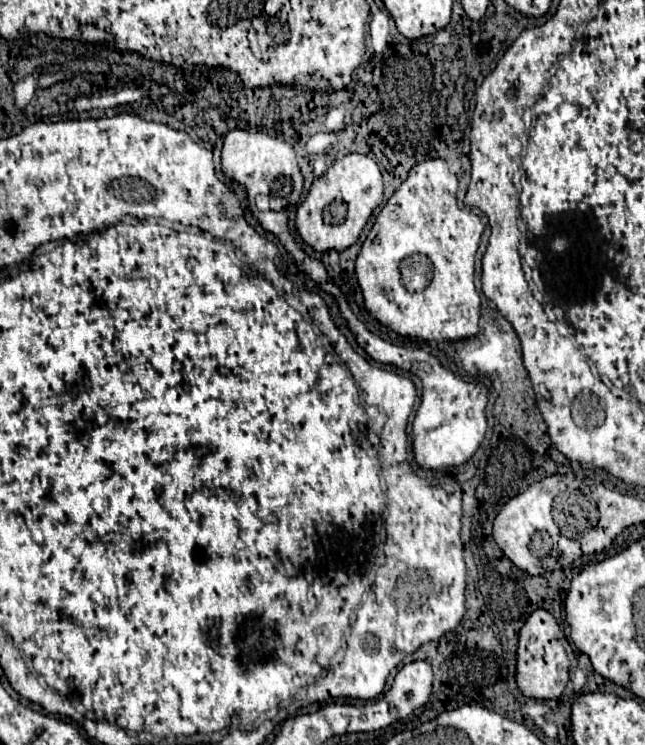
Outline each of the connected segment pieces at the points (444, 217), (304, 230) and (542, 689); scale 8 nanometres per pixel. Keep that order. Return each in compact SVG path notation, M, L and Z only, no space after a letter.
M427 159L415 165L377 215L377 221L357 255L355 273L363 291L365 309L399 335L425 341L461 341L477 335L481 299L475 293L473 261L485 225L479 215L457 207L455 193L457 177L449 171L443 159Z
M351 153L335 161L325 175L313 181L307 199L295 215L297 233L315 251L345 251L357 243L367 219L382 201L383 179L379 165L367 155Z
M545 609L533 611L519 631L515 681L517 689L525 697L533 699L557 699L569 683L569 657L565 653L565 635L555 617Z

